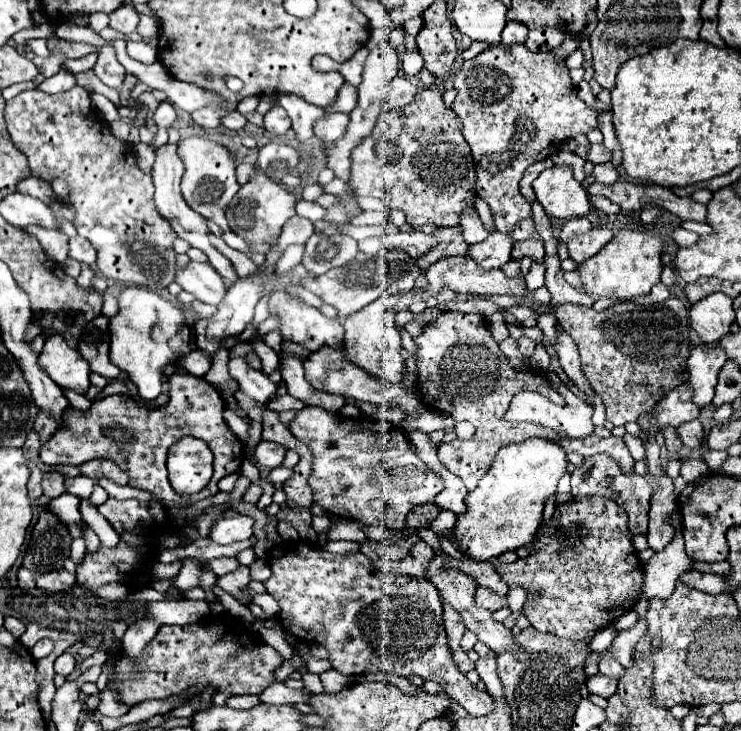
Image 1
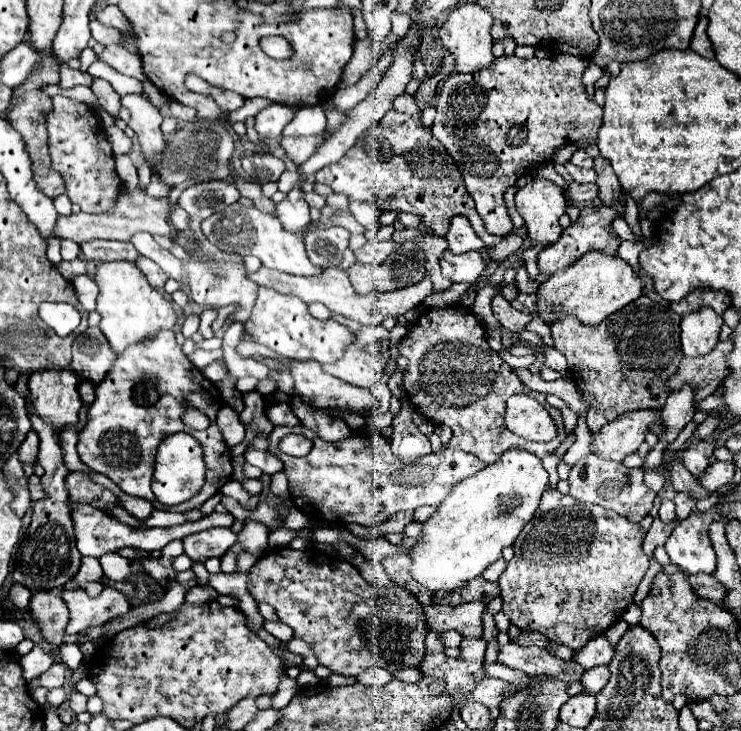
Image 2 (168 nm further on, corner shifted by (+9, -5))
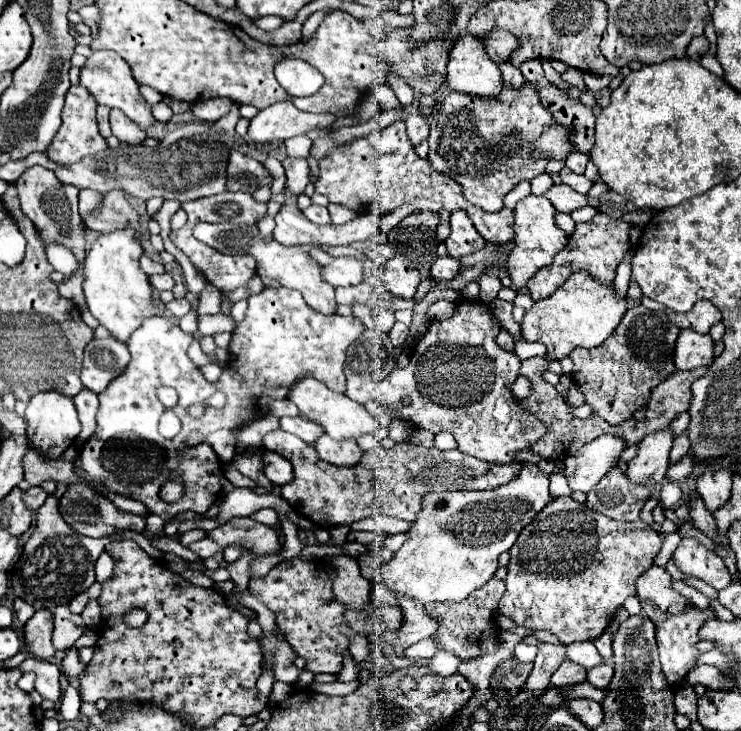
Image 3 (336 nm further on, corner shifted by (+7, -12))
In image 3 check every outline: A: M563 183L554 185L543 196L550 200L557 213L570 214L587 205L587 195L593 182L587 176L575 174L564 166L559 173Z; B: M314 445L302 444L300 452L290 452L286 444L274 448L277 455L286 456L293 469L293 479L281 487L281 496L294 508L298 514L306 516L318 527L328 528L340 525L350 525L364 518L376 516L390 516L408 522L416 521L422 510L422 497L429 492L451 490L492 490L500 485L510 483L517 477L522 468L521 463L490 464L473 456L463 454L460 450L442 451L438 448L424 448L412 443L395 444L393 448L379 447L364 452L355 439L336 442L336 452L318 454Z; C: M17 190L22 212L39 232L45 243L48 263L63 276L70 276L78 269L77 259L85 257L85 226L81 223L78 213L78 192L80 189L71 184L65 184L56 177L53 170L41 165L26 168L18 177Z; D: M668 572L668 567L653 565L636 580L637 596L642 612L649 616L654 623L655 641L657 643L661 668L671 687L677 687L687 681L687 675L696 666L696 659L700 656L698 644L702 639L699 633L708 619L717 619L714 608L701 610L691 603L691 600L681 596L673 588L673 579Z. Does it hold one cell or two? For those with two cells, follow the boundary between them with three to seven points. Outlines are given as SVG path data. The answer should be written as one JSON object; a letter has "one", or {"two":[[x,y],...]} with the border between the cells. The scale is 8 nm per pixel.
{"A":{"two":[[562,183],[574,190],[586,195]]},"B":{"two":[[366,452],[359,461],[349,466],[335,465],[317,456]]},"C":{"two":[[45,243],[61,243],[77,258]]},"D":{"two":[[639,600],[649,599],[663,611],[673,614],[680,612],[688,603],[691,603]]}}

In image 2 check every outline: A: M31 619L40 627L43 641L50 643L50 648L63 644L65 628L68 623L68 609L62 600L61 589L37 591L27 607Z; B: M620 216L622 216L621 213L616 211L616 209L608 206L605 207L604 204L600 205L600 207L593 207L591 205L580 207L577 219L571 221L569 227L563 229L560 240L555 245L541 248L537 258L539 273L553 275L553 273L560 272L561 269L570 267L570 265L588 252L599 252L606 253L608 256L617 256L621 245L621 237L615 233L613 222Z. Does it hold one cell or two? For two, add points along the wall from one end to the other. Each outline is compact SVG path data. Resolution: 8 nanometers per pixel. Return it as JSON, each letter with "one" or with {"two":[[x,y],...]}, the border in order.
{"A":"one","B":"one"}

